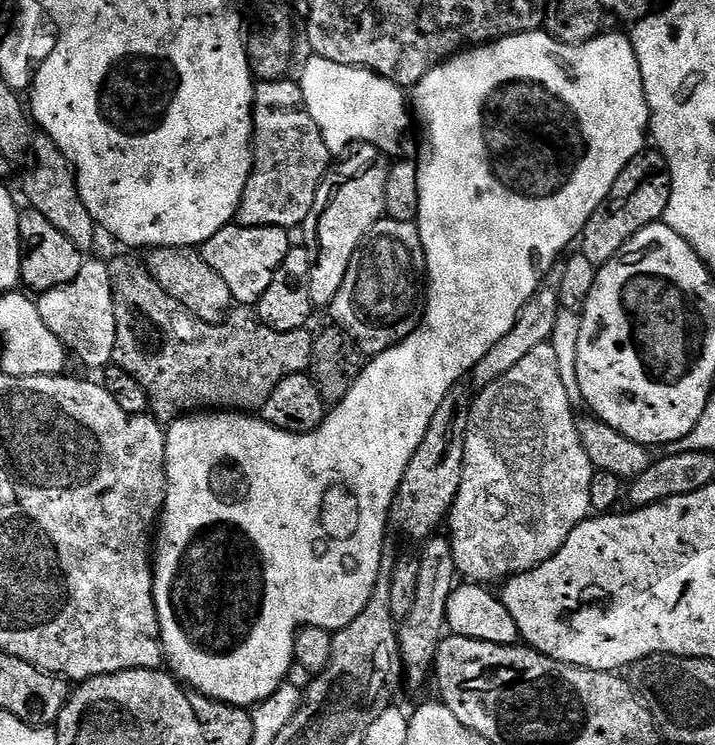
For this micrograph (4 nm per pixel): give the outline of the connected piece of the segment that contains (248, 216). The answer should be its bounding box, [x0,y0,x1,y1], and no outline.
[236,79,330,228]

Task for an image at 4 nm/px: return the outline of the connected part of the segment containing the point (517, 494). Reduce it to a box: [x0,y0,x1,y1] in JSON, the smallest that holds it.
[446,343,594,582]

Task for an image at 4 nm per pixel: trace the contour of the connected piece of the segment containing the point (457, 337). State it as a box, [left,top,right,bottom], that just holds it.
[152,30,650,709]

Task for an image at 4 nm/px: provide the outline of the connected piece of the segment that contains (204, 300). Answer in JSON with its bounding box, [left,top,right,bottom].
[146,248,234,324]

